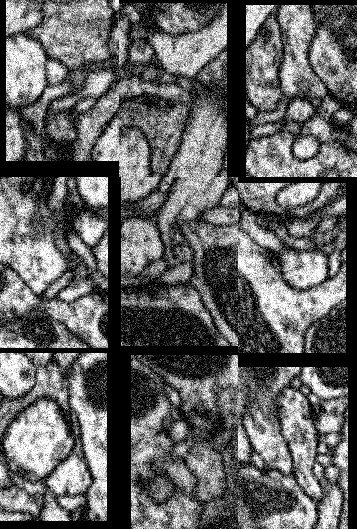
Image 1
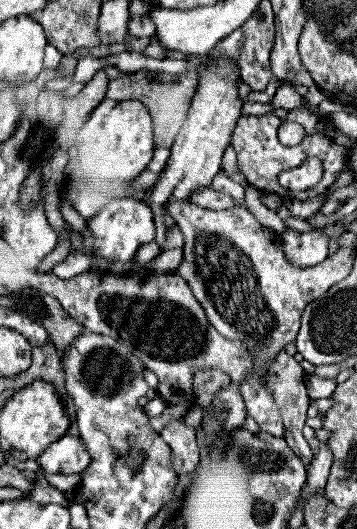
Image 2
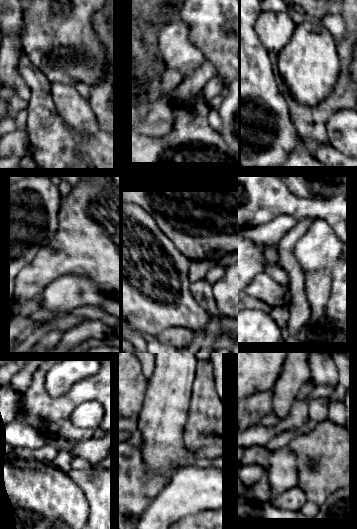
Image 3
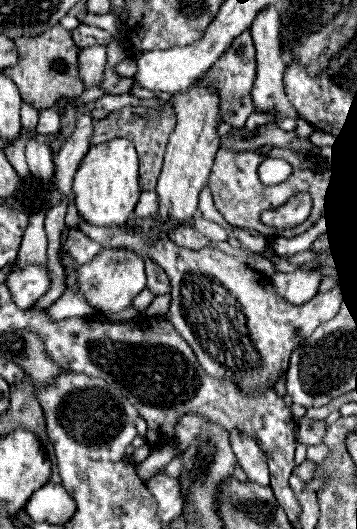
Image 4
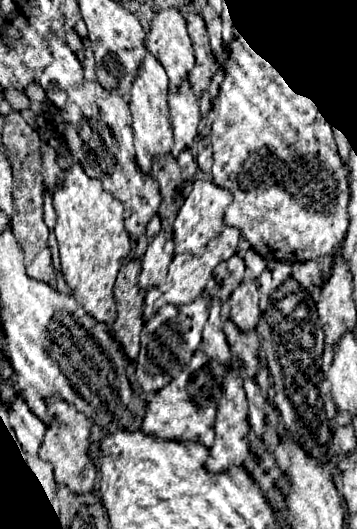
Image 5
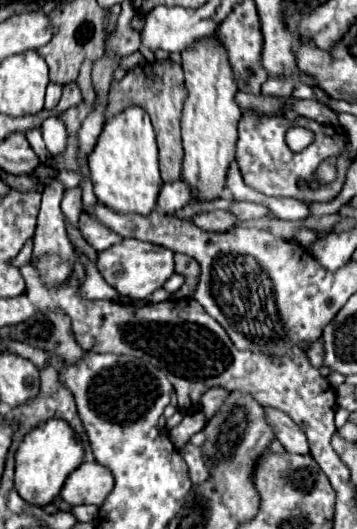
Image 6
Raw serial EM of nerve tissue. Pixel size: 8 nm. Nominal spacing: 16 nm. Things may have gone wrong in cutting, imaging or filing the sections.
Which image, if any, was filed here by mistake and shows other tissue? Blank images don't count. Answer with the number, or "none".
5

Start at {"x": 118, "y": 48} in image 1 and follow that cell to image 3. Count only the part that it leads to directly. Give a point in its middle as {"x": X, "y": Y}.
{"x": 282, "y": 475}

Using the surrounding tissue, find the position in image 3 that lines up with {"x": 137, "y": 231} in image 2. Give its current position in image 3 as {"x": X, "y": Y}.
{"x": 228, "y": 290}

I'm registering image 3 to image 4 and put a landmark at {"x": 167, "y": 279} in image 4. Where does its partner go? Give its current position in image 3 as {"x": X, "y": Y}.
{"x": 194, "y": 295}

